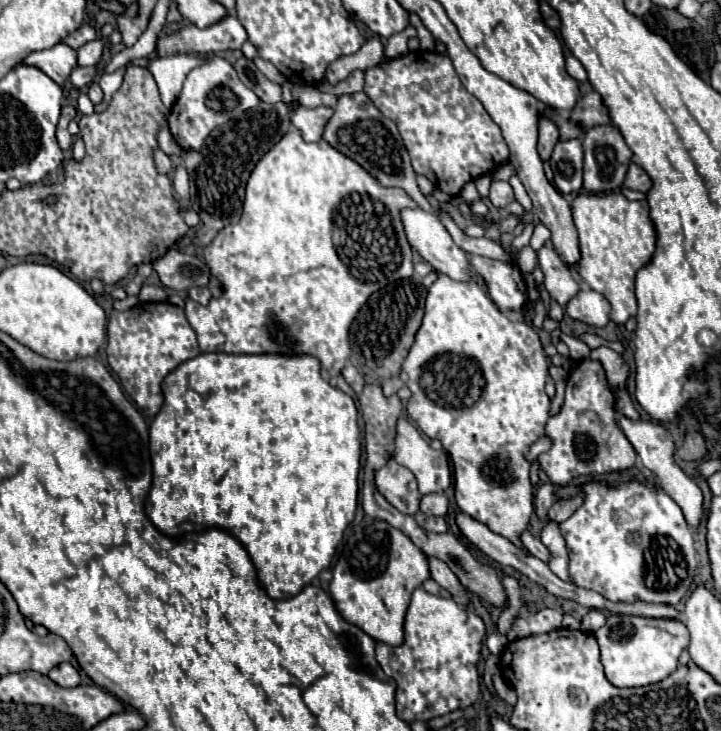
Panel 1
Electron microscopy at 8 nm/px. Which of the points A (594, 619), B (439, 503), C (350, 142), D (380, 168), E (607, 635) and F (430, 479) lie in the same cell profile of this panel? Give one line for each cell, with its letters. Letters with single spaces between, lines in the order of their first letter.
A
B
C D
E
F

